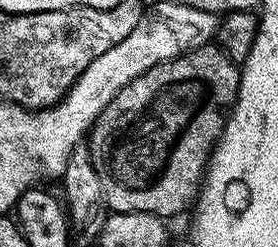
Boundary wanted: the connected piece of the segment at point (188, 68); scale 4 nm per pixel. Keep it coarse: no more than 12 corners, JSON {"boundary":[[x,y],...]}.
{"boundary":[[209,44],[125,85],[88,134],[116,213],[185,214],[238,98]]}

